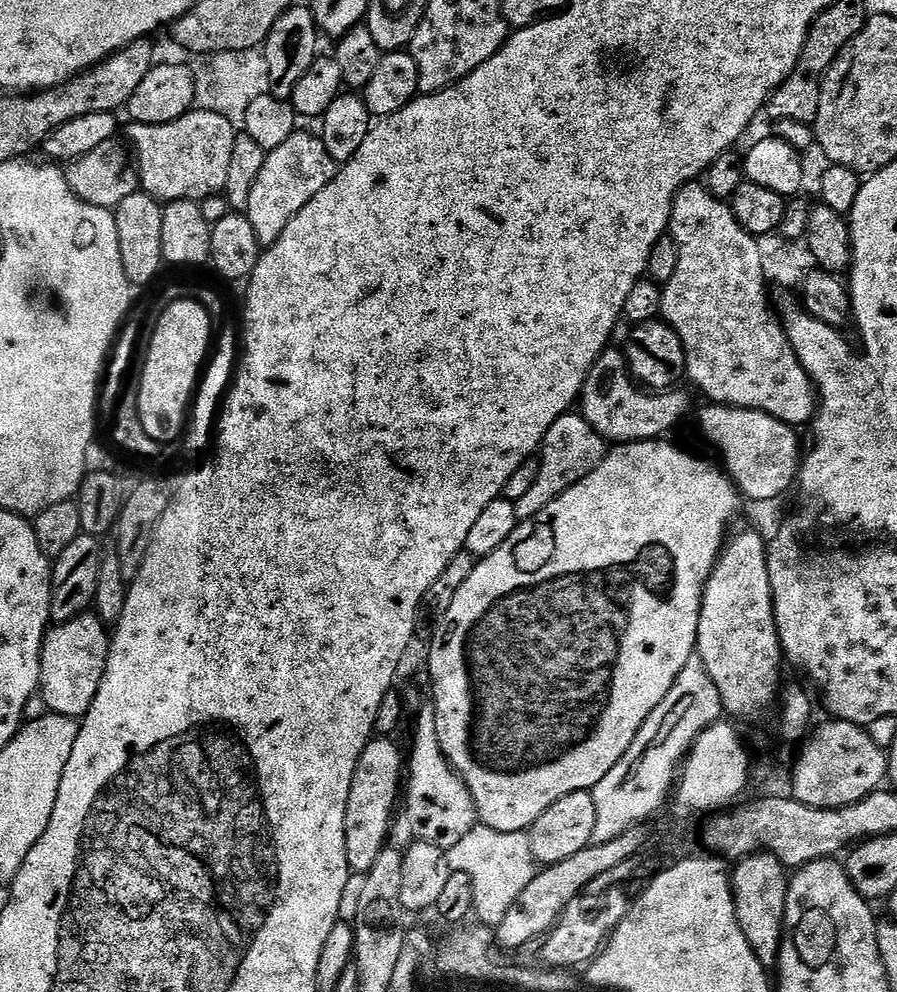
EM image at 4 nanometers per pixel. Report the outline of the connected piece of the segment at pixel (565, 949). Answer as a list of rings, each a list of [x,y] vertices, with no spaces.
[[[617,886],[601,899],[596,912],[582,912],[581,905],[572,905],[560,916],[559,922],[545,935],[542,946],[542,961],[551,969],[577,969],[600,954],[608,937],[621,924],[622,918],[631,908],[630,896],[623,887]]]

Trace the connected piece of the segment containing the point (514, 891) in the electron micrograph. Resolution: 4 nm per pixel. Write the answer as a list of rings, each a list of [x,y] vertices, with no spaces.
[[[477,824],[463,840],[456,846],[452,846],[446,852],[448,868],[452,872],[468,874],[471,884],[474,886],[475,919],[485,927],[495,928],[506,918],[506,911],[510,910],[519,894],[526,890],[538,871],[536,859],[533,858],[533,850],[530,848],[530,840],[527,832],[498,831],[492,827]]]

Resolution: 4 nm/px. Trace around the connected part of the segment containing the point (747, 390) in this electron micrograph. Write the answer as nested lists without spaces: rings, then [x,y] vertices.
[[[693,182],[686,185],[673,198],[670,234],[674,238],[674,242],[678,242],[678,270],[674,270],[674,278],[670,278],[670,282],[663,285],[660,316],[671,326],[674,334],[678,334],[678,338],[682,338],[682,346],[686,354],[684,370],[687,383],[692,383],[705,396],[705,401],[714,404],[724,404],[728,408],[758,410],[793,426],[801,426],[800,424],[804,424],[804,426],[811,425],[818,412],[816,385],[813,384],[812,379],[806,374],[802,362],[798,362],[798,358],[792,349],[792,343],[788,341],[788,336],[784,331],[784,325],[778,319],[773,305],[768,305],[768,289],[770,288],[764,279],[761,257],[758,255],[757,237],[751,236],[746,230],[742,230],[738,218],[734,218],[731,207],[725,201],[719,200],[714,194],[710,194],[710,190],[705,188],[703,183],[700,182]]]

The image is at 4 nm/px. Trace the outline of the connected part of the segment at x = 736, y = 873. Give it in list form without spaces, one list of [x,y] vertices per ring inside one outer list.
[[[755,852],[743,860],[735,861],[731,869],[732,897],[738,926],[754,950],[754,958],[762,962],[765,970],[772,970],[780,963],[780,947],[784,941],[784,919],[788,901],[789,869],[783,862],[774,858],[772,852]]]

